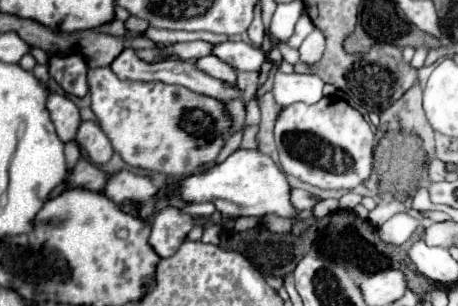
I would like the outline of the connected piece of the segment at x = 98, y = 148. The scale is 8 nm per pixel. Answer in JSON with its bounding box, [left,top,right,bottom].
[76,121,114,165]

